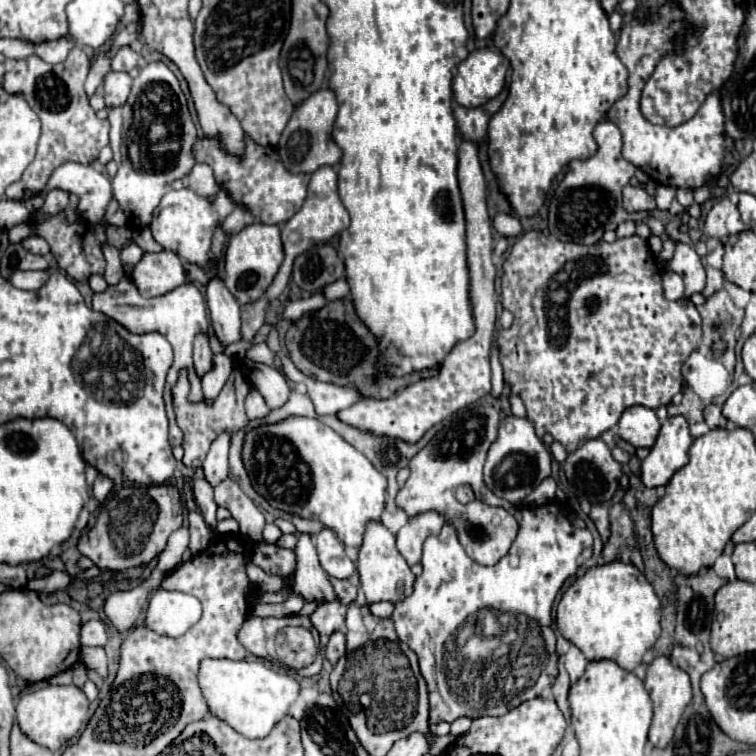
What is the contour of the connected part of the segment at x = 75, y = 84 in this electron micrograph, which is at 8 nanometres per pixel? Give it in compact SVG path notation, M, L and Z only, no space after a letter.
M79 46L71 48L65 62L59 62L59 64L47 64L39 56L33 54L29 58L15 60L11 68L7 70L3 88L11 94L23 92L27 96L29 106L37 112L43 124L35 160L27 166L19 182L7 188L9 200L27 200L35 196L39 190L43 190L55 166L61 166L63 162L91 164L93 160L97 160L99 150L109 144L109 120L99 120L95 116L83 90L87 72L89 72L89 58Z

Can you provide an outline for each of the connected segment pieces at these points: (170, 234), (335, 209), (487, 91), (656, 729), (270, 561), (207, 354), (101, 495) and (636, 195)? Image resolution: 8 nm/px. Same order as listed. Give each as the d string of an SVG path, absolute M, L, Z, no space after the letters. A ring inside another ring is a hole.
M181 188L181 190L169 190L151 220L151 234L155 238L155 242L159 242L165 250L171 250L175 254L179 254L183 260L193 262L197 266L209 266L213 264L211 256L209 256L209 248L211 248L211 236L215 232L217 222L223 222L229 212L233 210L231 200L229 198L219 198L215 202L209 202L201 196L197 196L191 188Z
M321 166L311 174L311 182L309 182L307 198L305 198L303 206L281 228L283 246L285 246L285 260L283 260L283 266L279 268L274 282L264 293L269 294L269 300L271 300L271 294L277 294L277 292L282 294L285 290L285 286L291 278L291 264L293 264L297 254L303 254L313 244L331 240L333 236L341 234L347 226L349 226L349 214L347 214L347 210L345 210L345 206L343 206L343 202L339 200L339 194L337 194L337 172L333 170L333 166Z
M491 48L473 50L453 78L453 96L465 108L475 108L495 98L505 86L509 60Z
M659 656L647 668L645 688L649 690L649 696L655 706L655 716L653 716L653 722L649 728L649 742L657 748L665 748L673 738L675 726L677 726L685 706L691 702L691 696L693 696L691 680L689 680L689 674L685 670L681 670L679 666L675 666L667 656Z
M257 544L253 548L253 564L263 568L267 574L279 574L285 578L295 572L295 550L271 544Z
M199 334L199 338L195 338L193 364L195 364L195 372L199 378L203 378L203 374L207 374L213 366L213 352L207 344L207 338L203 338L203 334Z
M99 474L97 480L95 480L95 484L93 484L93 496L95 496L95 500L99 504L103 504L105 498L107 498L107 494L111 492L111 488L113 488L113 482L109 478L105 478L105 476Z
M627 184L623 188L623 208L627 212L641 212L641 210L655 210L655 198L645 192L641 186Z

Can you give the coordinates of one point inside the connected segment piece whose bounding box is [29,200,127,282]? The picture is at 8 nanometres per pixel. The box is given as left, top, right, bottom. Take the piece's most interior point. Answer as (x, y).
(77, 247)

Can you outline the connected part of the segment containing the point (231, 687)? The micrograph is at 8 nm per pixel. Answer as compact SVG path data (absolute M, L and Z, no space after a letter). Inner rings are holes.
M205 658L199 666L197 680L207 700L209 712L247 738L265 738L271 732L271 726L275 726L275 722L289 712L299 694L299 682L295 680L295 674L273 670L261 660L249 662Z

